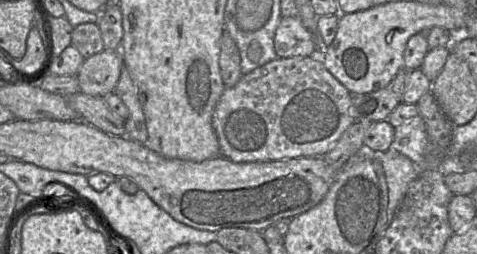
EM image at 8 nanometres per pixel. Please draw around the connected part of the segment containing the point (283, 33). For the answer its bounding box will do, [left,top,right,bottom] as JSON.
[274,16,319,58]

